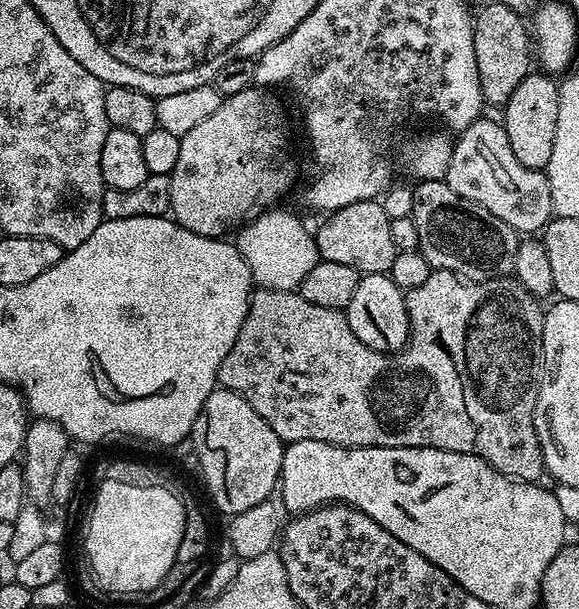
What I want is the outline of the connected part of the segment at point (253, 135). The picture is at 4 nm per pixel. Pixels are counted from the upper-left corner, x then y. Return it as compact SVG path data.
M264 87L238 91L238 95L223 98L214 111L194 131L186 131L178 147L178 164L170 174L170 217L194 235L223 238L228 232L239 230L261 213L277 204L283 193L292 189L296 181L296 161L284 126L284 109L275 92Z

